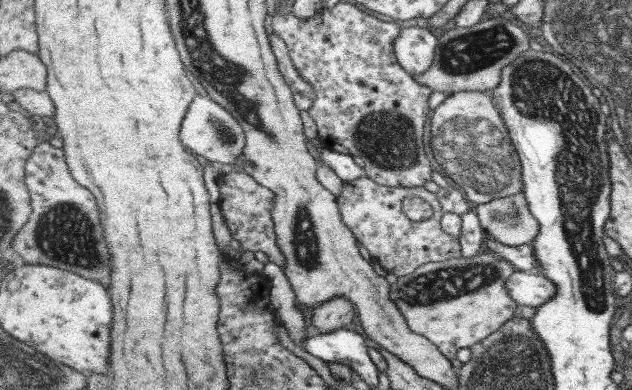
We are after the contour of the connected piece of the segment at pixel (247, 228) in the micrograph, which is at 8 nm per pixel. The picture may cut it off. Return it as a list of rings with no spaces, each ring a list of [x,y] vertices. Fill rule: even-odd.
[[[245,170],[241,172],[231,171],[220,177],[219,186],[219,208],[226,224],[231,232],[231,236],[240,243],[240,248],[251,252],[263,252],[269,260],[275,264],[285,267],[287,257],[278,243],[276,233],[276,222],[274,219],[274,208],[276,194],[266,186],[259,184],[254,176]]]

